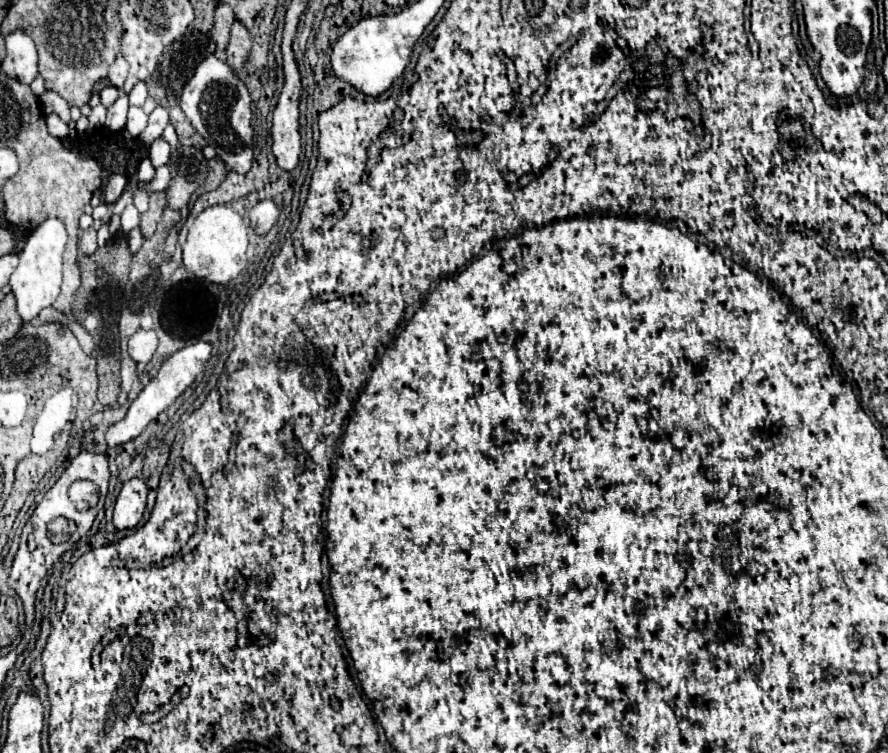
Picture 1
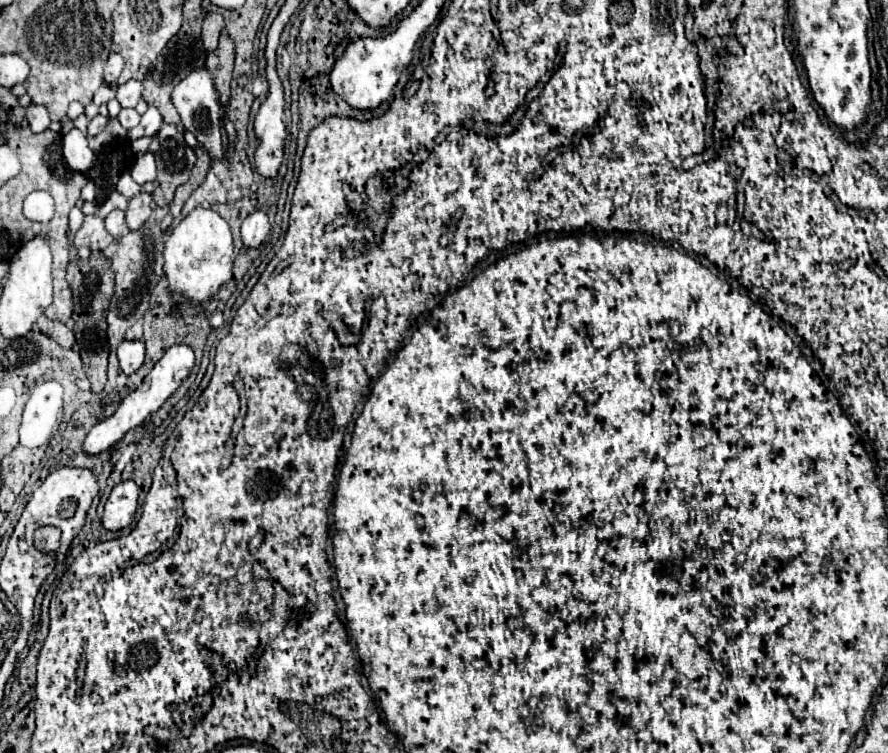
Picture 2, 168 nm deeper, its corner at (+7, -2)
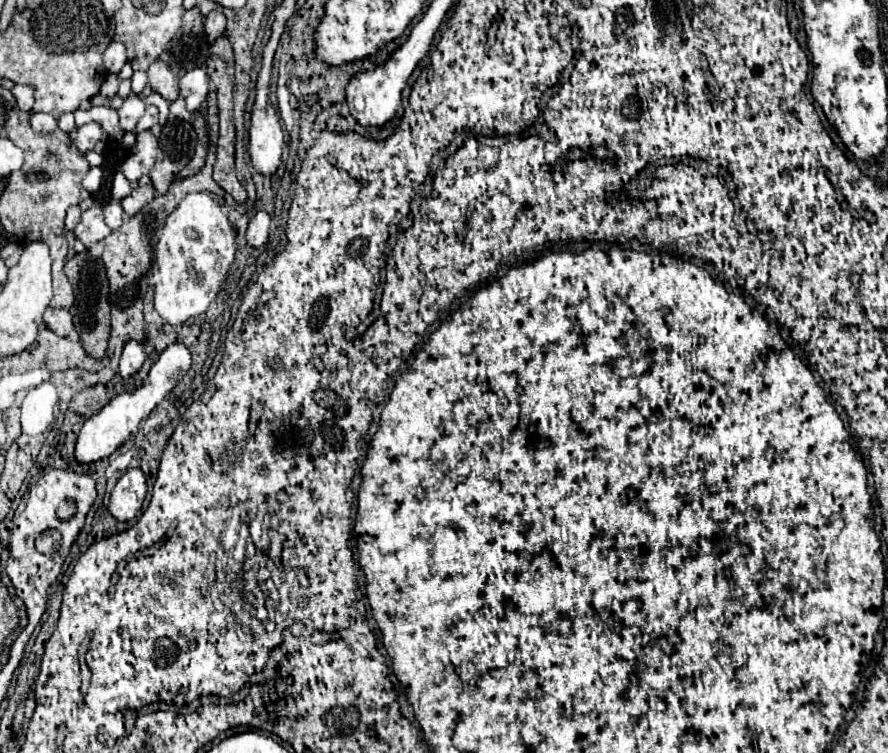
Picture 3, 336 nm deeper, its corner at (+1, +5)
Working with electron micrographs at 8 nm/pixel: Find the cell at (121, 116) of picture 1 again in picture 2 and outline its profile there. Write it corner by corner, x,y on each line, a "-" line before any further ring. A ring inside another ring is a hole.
103,114
95,116
95,118
89,122
89,128
87,128
87,138
97,136
99,132
103,132
103,130
105,130
105,126
107,126
107,122
109,122
109,116
103,116

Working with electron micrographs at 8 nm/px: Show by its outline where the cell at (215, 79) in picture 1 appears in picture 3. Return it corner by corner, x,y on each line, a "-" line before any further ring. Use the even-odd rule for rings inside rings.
195,67
179,79
179,93
185,97
187,111
201,111
209,95
209,77
205,67

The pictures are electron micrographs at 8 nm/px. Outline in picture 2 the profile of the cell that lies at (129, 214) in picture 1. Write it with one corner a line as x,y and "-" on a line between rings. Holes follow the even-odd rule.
113,210
107,218
105,218
105,228
113,238
121,238
129,232
129,228
125,226
125,210

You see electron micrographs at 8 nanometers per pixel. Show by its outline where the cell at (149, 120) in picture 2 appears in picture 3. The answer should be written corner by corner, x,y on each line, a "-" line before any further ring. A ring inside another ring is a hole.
147,107
145,115
143,115
143,117
139,119
139,123
137,123
135,133
145,131
145,129
151,129
153,125
157,125
157,121
159,121
159,109
157,109
157,107

